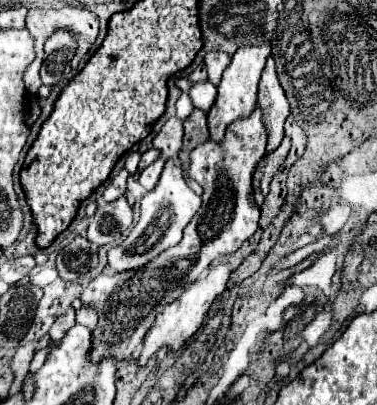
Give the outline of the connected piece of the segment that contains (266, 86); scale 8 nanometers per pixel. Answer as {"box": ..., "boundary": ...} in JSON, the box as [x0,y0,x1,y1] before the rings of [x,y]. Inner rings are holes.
{"box":[259,59,289,153],"boundary":[[[267,59],[267,65],[259,81],[259,107],[263,111],[263,123],[269,135],[267,153],[271,153],[279,147],[283,139],[283,123],[289,117],[287,97],[279,85],[273,59]]]}

